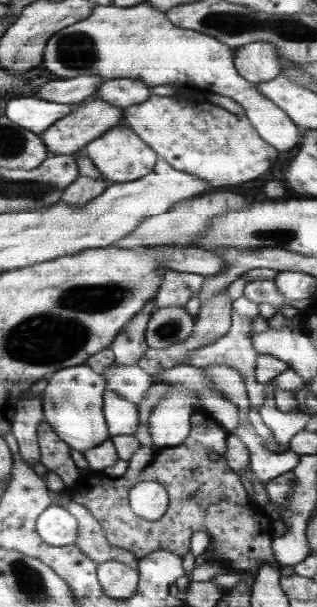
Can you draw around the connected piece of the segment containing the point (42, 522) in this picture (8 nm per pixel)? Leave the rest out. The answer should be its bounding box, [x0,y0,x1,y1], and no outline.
[38,503,80,546]

